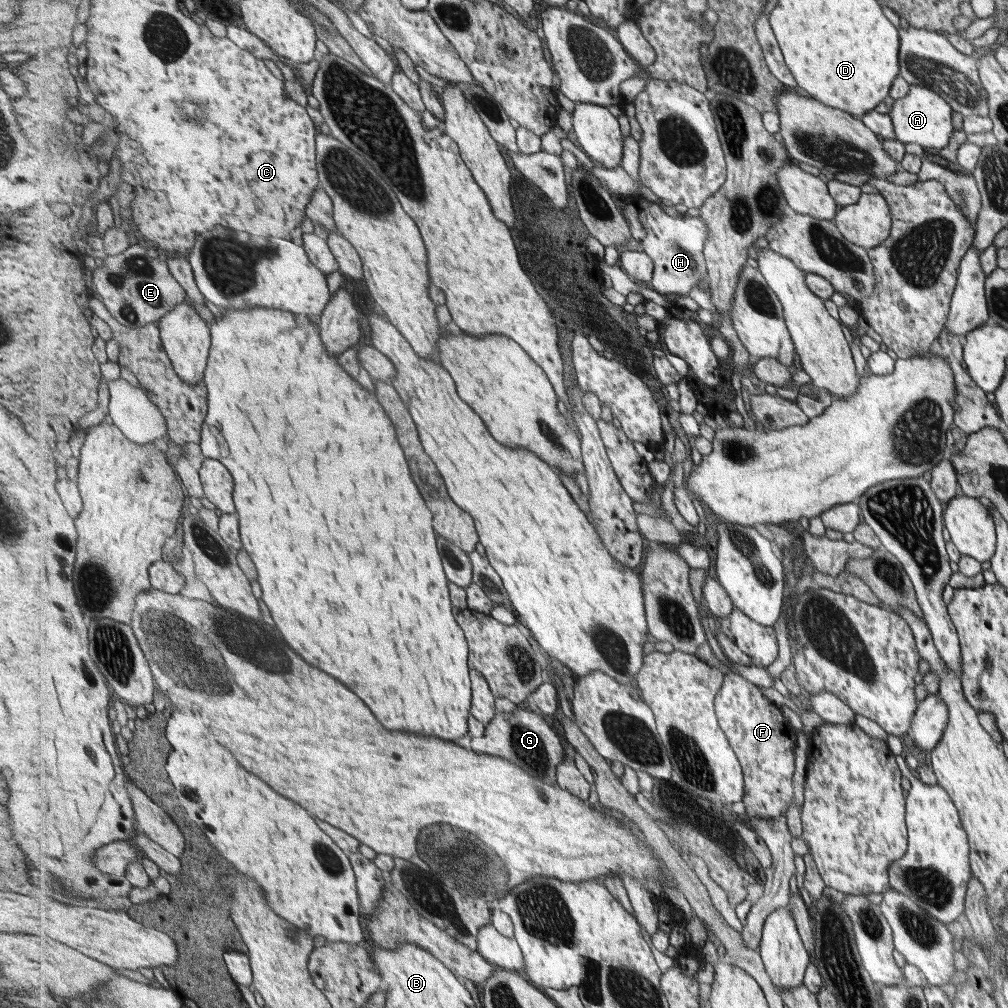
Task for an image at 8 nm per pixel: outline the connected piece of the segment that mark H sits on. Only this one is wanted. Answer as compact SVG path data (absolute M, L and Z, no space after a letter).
M629 195L624 200L625 218L630 225L634 239L641 243L641 250L654 260L656 265L653 280L649 286L668 297L689 295L702 280L709 278L707 262L705 262L705 247L710 235L710 228L699 216L682 214L675 217L667 214L655 200Z

